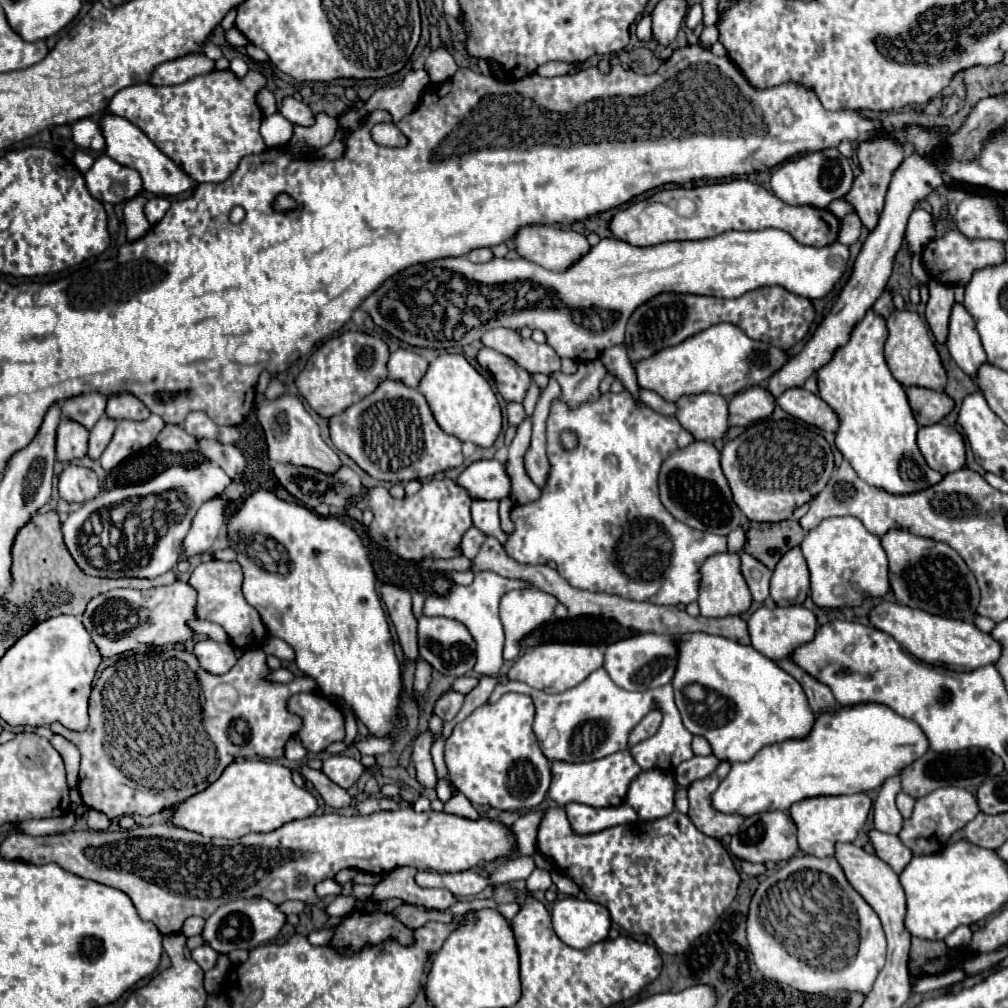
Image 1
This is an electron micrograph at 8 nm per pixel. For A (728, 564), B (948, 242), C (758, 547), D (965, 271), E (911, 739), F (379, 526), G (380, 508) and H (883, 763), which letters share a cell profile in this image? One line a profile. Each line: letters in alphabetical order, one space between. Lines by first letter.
A
B D
C
E H
F G

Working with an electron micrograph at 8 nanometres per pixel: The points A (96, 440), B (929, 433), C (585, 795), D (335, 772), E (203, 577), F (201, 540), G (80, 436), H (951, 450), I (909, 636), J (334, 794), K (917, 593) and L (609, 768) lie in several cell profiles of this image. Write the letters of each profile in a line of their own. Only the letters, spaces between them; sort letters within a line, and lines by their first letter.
A
B H
C L
D
E
F
G
I
J
K

